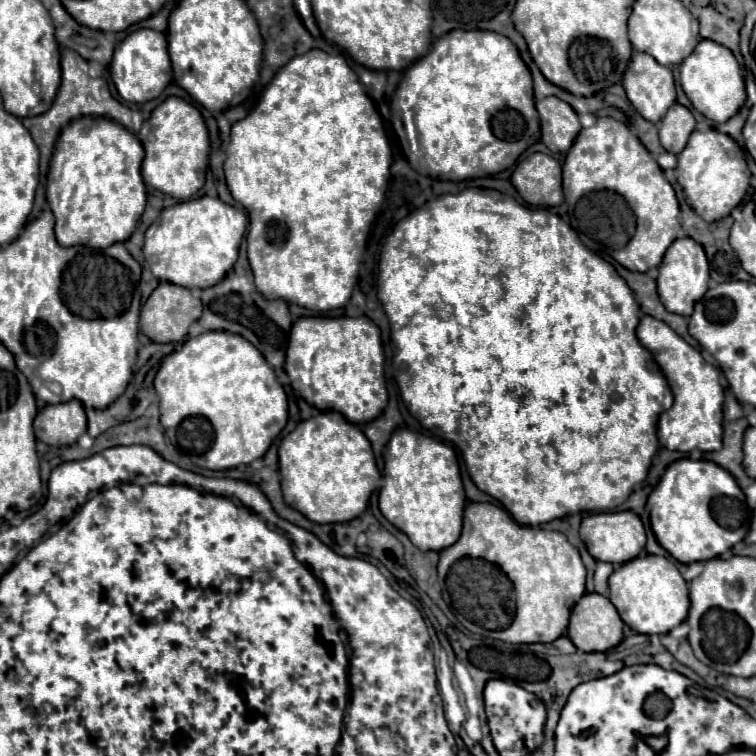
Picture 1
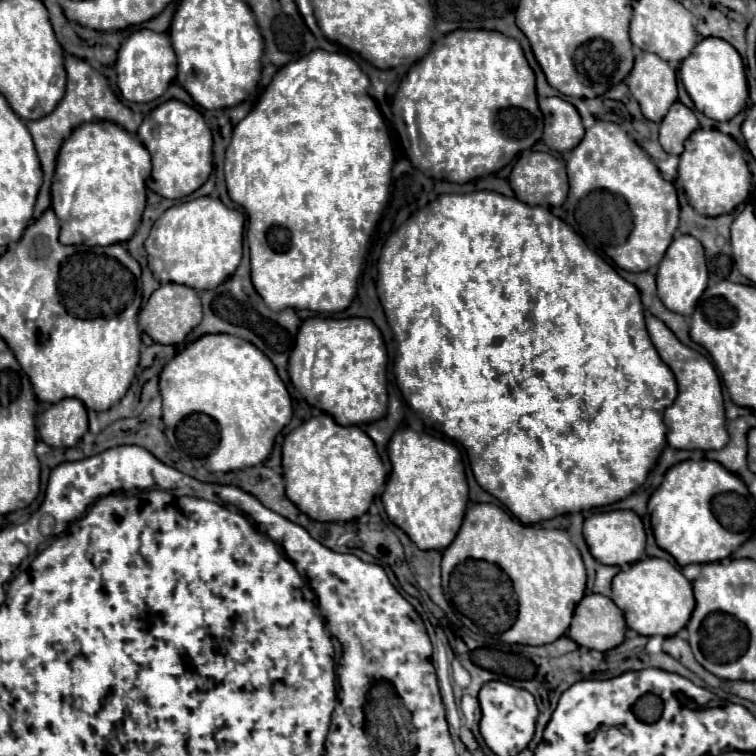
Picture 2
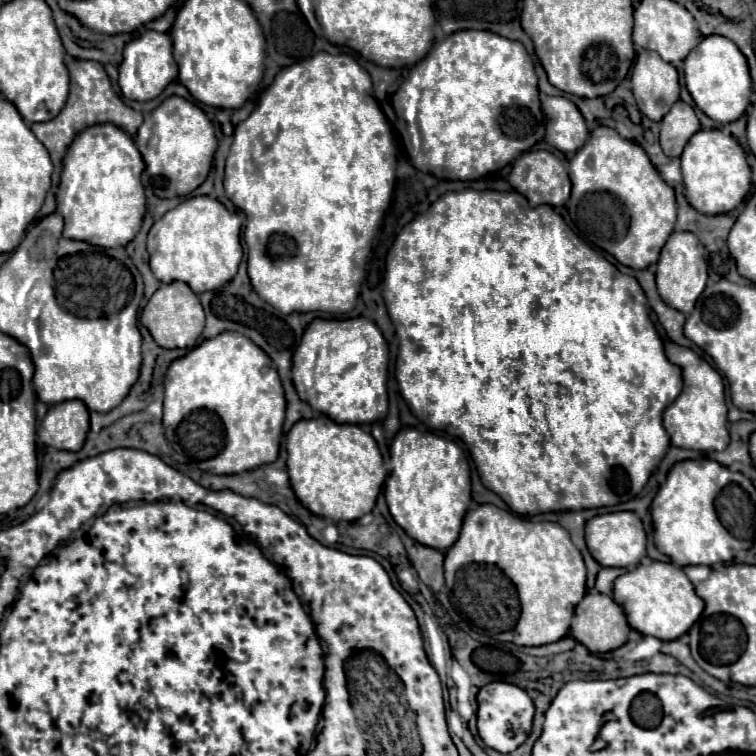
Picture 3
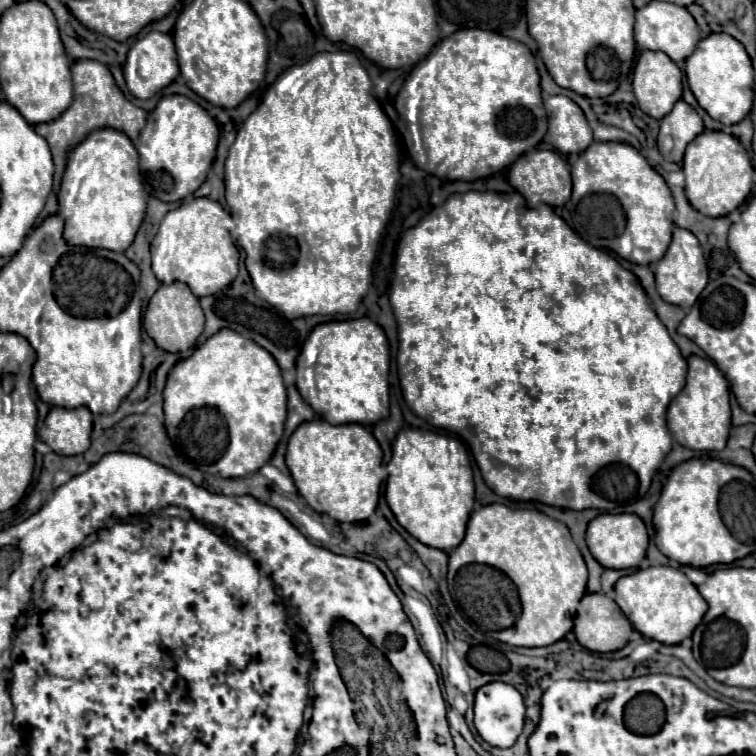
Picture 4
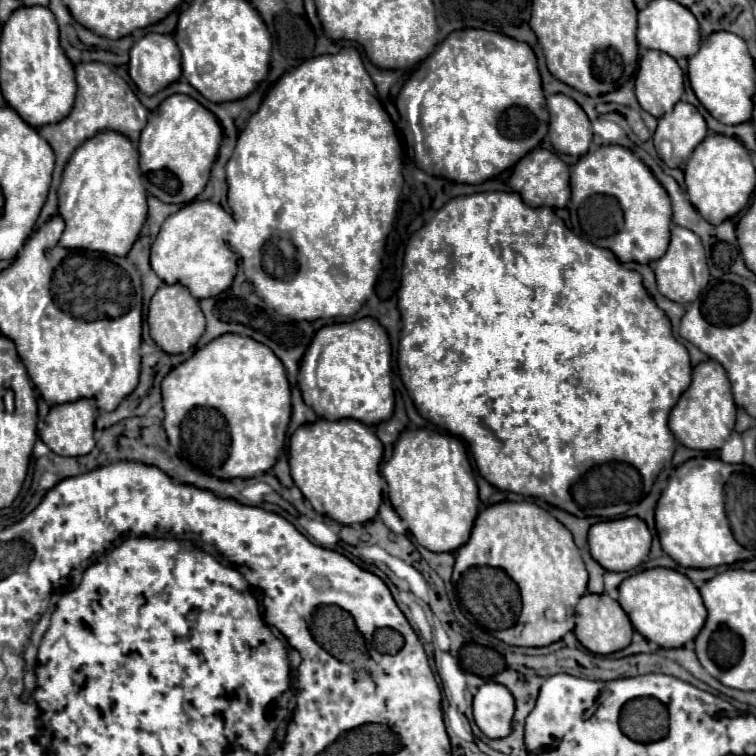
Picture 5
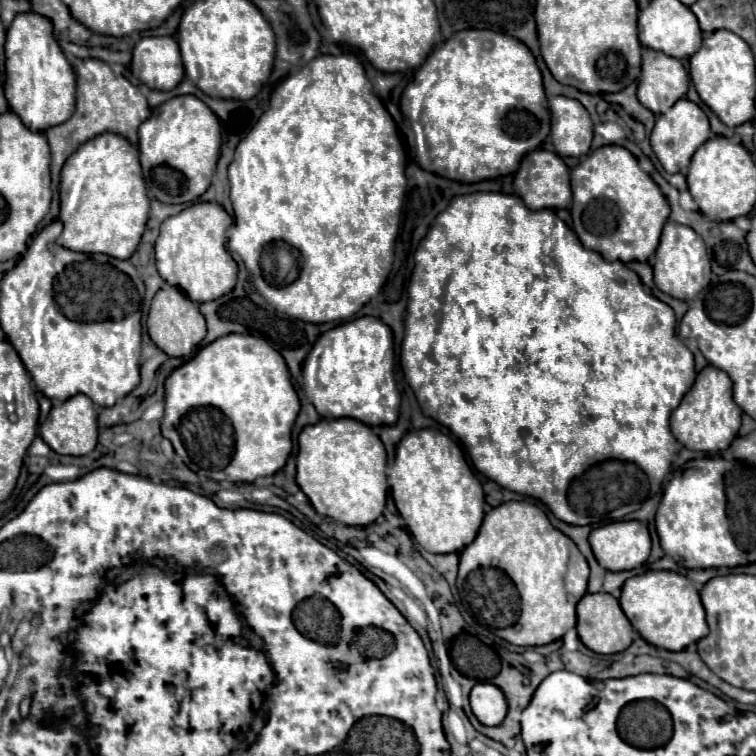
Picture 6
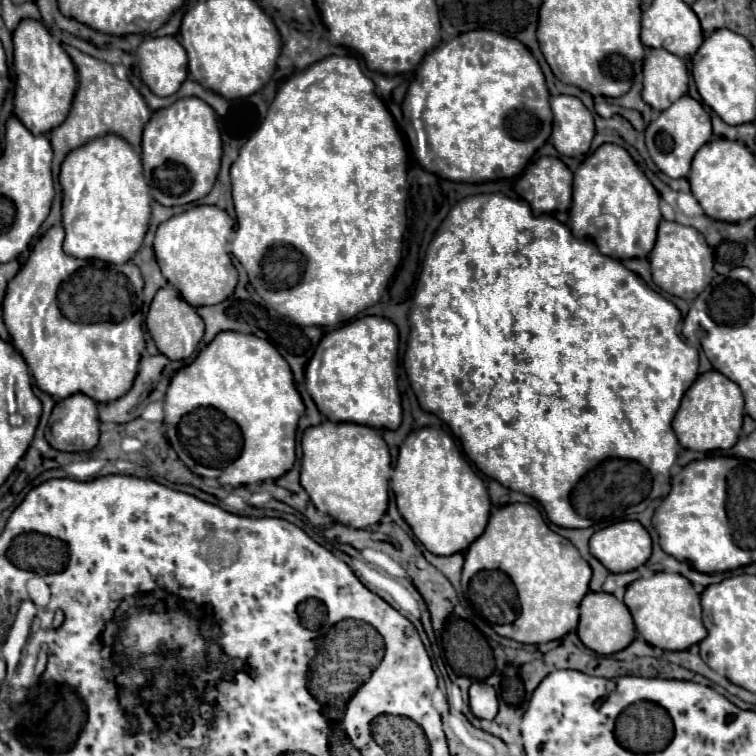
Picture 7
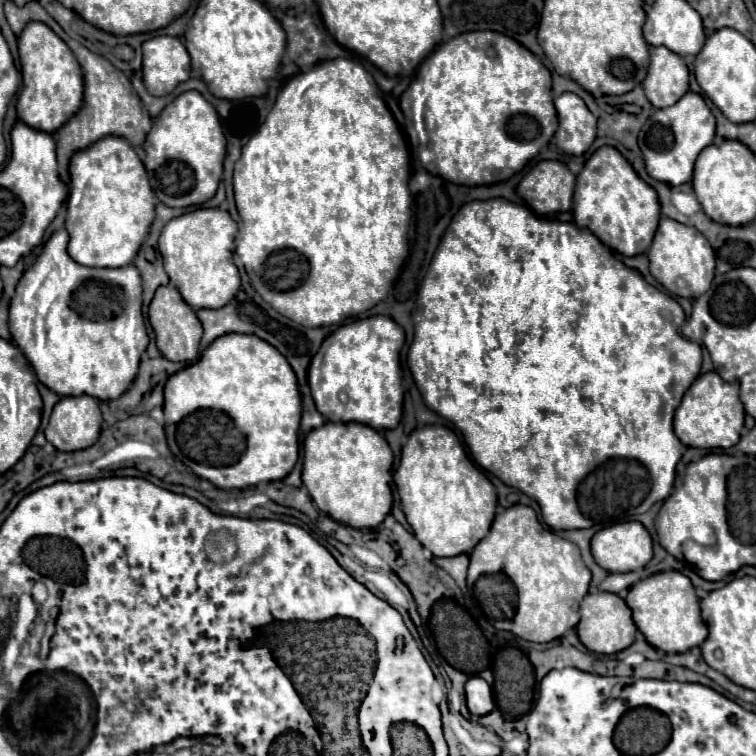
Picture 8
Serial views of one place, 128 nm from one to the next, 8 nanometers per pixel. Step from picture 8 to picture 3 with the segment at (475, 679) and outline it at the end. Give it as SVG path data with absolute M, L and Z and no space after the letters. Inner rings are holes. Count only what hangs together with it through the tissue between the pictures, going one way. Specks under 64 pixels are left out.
M490 682L478 692L478 734L486 746L508 754L514 752L528 736L532 728L534 704L530 696L508 682Z

